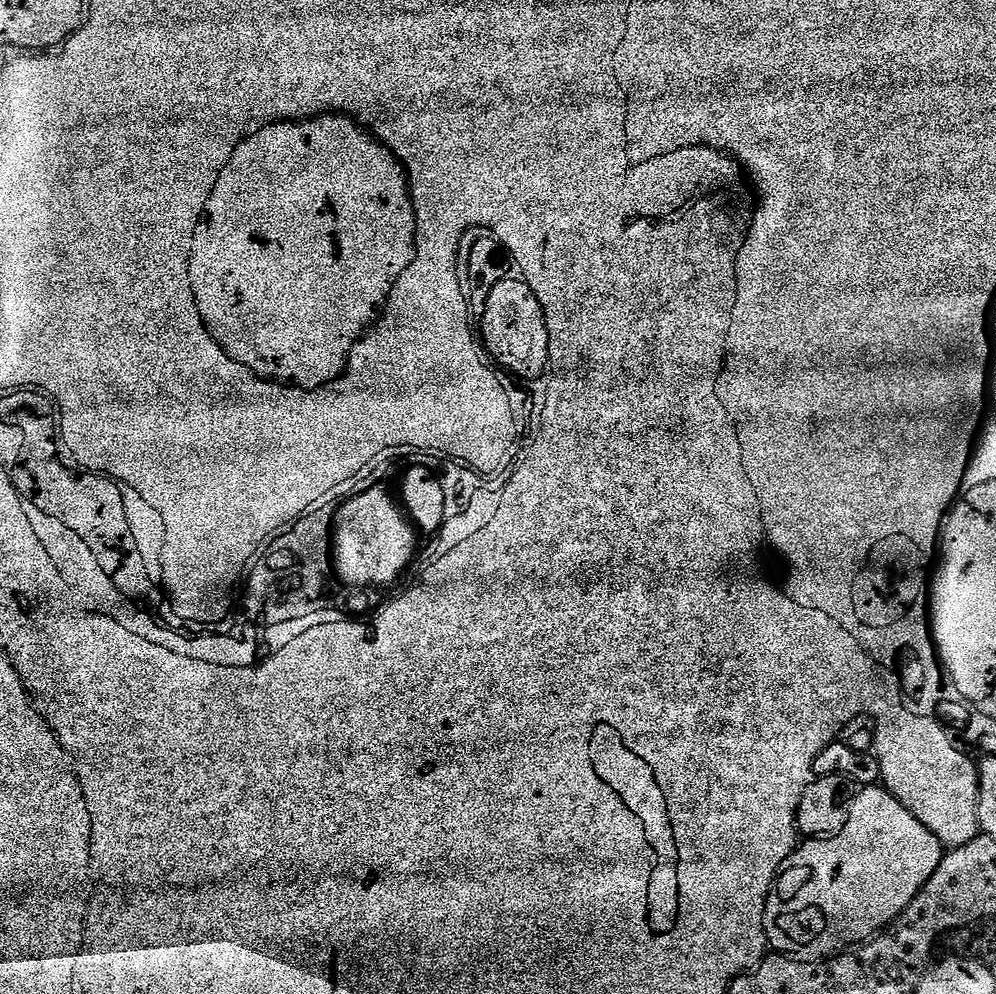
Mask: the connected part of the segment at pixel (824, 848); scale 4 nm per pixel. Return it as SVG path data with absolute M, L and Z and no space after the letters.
M864 786L854 798L854 806L850 806L850 818L842 830L828 837L810 838L797 845L791 858L781 869L771 894L768 896L767 913L764 915L764 926L769 945L779 953L797 956L800 960L817 960L831 957L837 950L845 946L859 946L882 932L908 908L910 902L920 893L922 878L930 877L943 860L944 847L940 839L928 830L924 824L912 818L911 812L898 798L893 796L884 786Z

